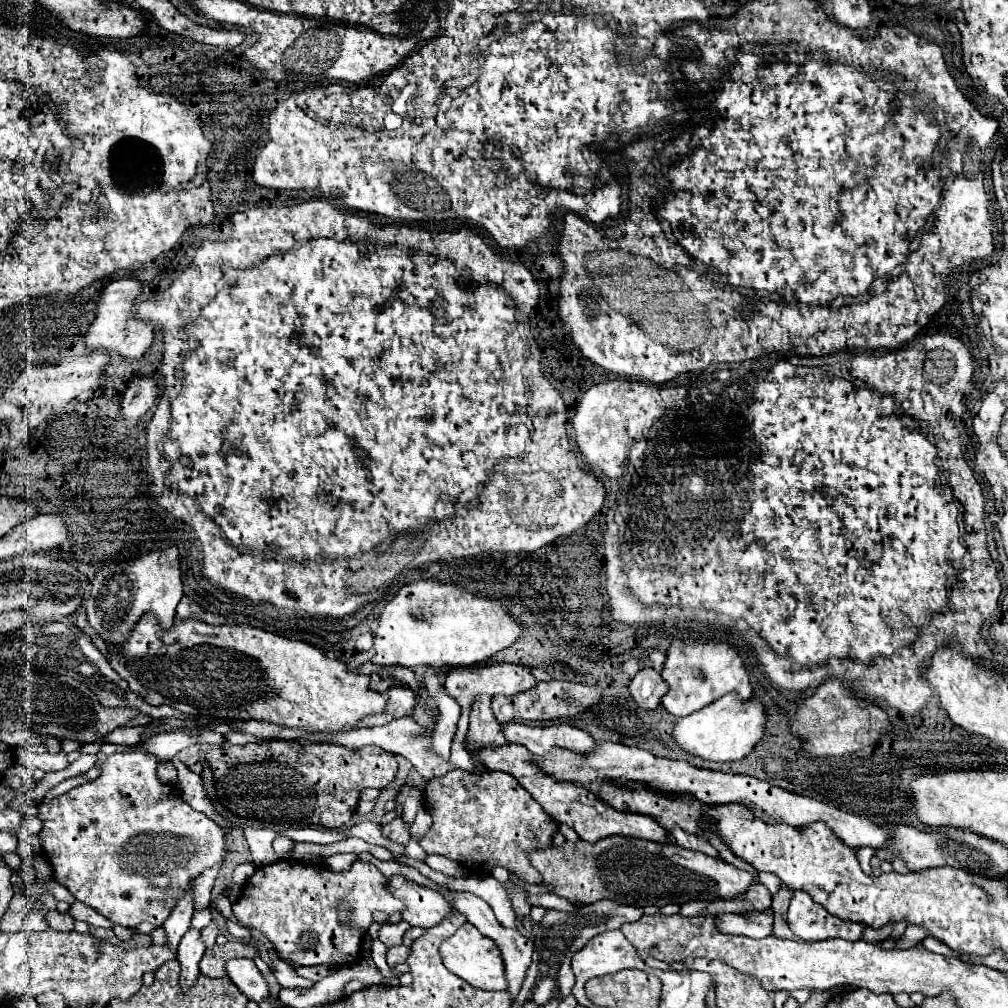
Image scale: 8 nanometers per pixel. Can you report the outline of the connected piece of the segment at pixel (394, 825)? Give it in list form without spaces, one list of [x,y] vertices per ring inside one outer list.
[[[393,819],[389,825],[383,825],[383,837],[387,837],[393,843],[407,845],[409,843],[409,829],[403,823],[403,819]]]

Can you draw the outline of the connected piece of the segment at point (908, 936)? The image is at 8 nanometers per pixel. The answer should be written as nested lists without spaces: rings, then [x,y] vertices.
[[[907,927],[905,933],[903,933],[903,937],[897,939],[897,945],[895,947],[897,949],[909,949],[909,947],[917,945],[919,941],[923,941],[927,935],[929,933],[925,929],[921,929],[921,927]]]

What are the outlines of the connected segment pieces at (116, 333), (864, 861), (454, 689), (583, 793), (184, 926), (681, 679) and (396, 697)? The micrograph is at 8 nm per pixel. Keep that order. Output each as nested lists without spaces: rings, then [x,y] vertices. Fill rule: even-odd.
[[[135,279],[111,281],[105,287],[105,291],[101,293],[101,299],[97,303],[95,319],[83,335],[83,343],[85,343],[87,351],[101,349],[107,353],[117,353],[125,359],[141,359],[145,355],[145,351],[151,347],[151,341],[153,341],[153,325],[133,319],[131,307],[139,295],[141,295],[141,285]]]
[[[858,847],[857,848],[857,856],[859,859],[859,863],[861,865],[861,869],[863,872],[869,876],[872,874],[872,868],[870,865],[870,861],[872,857],[875,855],[875,850],[870,847]]]
[[[495,663],[495,665],[481,665],[479,671],[467,671],[467,669],[451,669],[444,686],[447,695],[451,695],[459,705],[461,711],[471,711],[471,705],[477,701],[477,697],[481,695],[489,695],[489,697],[497,697],[497,695],[517,695],[523,693],[527,689],[531,689],[533,685],[537,685],[537,681],[533,679],[531,671],[527,667],[521,665],[511,665],[511,663]]]
[[[507,743],[503,747],[493,747],[491,745],[489,749],[483,749],[479,753],[479,761],[483,765],[487,765],[491,771],[505,771],[505,773],[513,775],[519,781],[519,785],[525,791],[529,791],[531,797],[551,817],[555,817],[555,821],[565,823],[571,829],[575,829],[577,835],[587,843],[597,843],[599,839],[609,837],[609,835],[627,835],[627,837],[639,837],[639,839],[649,839],[649,841],[665,841],[667,839],[667,831],[661,829],[657,825],[657,821],[653,821],[653,817],[615,811],[613,807],[605,805],[601,799],[597,799],[591,791],[587,791],[581,785],[559,783],[559,781],[553,781],[553,779],[545,777],[545,773],[541,773],[541,769],[537,769],[537,765],[533,765],[533,753],[529,753],[521,745],[515,745],[515,743]]]
[[[189,885],[189,893],[185,893],[185,901],[181,901],[181,905],[177,905],[177,909],[173,909],[173,913],[169,915],[169,921],[165,921],[163,929],[167,933],[167,941],[165,945],[169,949],[177,949],[179,941],[183,939],[183,935],[189,929],[193,917],[193,887]]]
[[[711,641],[671,643],[661,675],[669,685],[669,691],[663,697],[663,707],[675,717],[685,717],[717,701],[727,693],[735,693],[741,701],[751,699],[751,683],[749,683],[749,675],[745,673],[743,661],[739,659],[737,651],[727,647],[725,643],[711,643]],[[717,673],[721,673],[723,683],[717,683]]]
[[[391,687],[387,689],[389,693],[389,707],[385,709],[385,713],[373,715],[373,717],[365,717],[365,721],[361,721],[361,727],[373,727],[373,725],[385,725],[391,723],[393,719],[401,719],[401,717],[411,717],[417,705],[417,697],[411,689],[405,687]]]

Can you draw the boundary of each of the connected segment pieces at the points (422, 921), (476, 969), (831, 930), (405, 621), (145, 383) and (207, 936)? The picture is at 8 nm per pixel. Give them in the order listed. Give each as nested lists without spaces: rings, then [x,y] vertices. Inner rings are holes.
[[[399,875],[391,877],[389,889],[395,897],[405,901],[405,913],[401,917],[409,925],[427,929],[427,927],[439,925],[451,913],[449,903],[439,891],[417,885],[415,881],[409,881],[405,877],[399,877]]]
[[[465,923],[459,927],[459,931],[445,939],[439,947],[439,955],[445,963],[445,967],[455,973],[457,977],[461,977],[463,981],[467,981],[473,987],[479,989],[493,989],[493,991],[503,991],[507,981],[505,981],[505,973],[503,973],[503,961],[501,961],[501,953],[497,949],[497,945],[487,939],[485,935],[481,935],[471,923]]]
[[[805,891],[793,893],[789,913],[787,913],[787,923],[789,929],[793,929],[795,935],[805,941],[821,941],[829,937],[857,941],[861,939],[861,931],[865,927],[861,923],[851,923],[829,915]]]
[[[427,579],[427,581],[411,581],[407,583],[405,587],[401,587],[401,591],[385,605],[385,609],[381,611],[379,615],[379,627],[375,631],[375,657],[371,659],[373,663],[377,665],[401,665],[401,667],[417,667],[417,665],[431,665],[431,667],[471,667],[475,663],[483,663],[487,661],[489,657],[493,657],[497,651],[505,649],[507,645],[511,645],[521,633],[521,625],[507,613],[505,607],[501,607],[499,603],[495,601],[489,601],[487,597],[479,597],[479,595],[473,595],[473,593],[467,593],[467,591],[459,591],[455,587],[449,587],[449,585],[439,585],[437,579]]]
[[[151,379],[133,381],[121,401],[121,417],[129,423],[137,423],[143,413],[155,403],[157,399],[157,385]]]
[[[209,923],[203,931],[201,931],[201,939],[205,943],[205,949],[211,949],[215,945],[215,937],[219,935],[219,929],[215,923]]]

